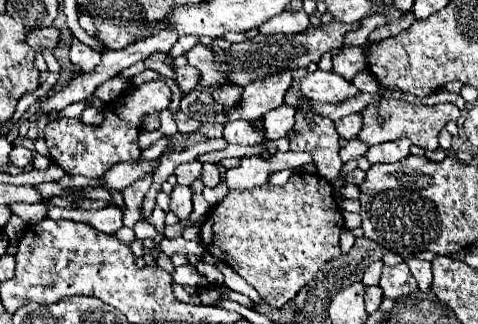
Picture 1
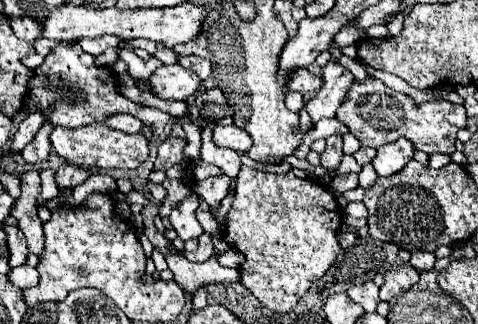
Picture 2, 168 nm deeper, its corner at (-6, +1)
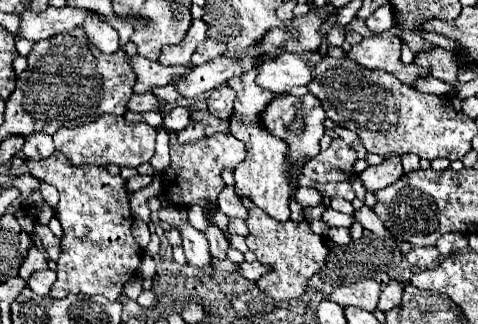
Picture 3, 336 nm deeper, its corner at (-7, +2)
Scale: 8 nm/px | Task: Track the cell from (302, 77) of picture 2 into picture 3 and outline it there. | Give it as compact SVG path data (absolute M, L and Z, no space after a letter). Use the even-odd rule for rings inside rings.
M280 54L276 60L264 60L260 64L256 84L274 94L290 92L292 86L306 86L310 82L310 68L296 54Z

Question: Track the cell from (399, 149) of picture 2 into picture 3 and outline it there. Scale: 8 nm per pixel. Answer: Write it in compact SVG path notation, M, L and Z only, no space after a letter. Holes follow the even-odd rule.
M386 158L378 166L368 166L364 172L360 172L360 180L368 192L378 192L386 188L388 184L394 184L396 180L402 178L402 164L400 158Z

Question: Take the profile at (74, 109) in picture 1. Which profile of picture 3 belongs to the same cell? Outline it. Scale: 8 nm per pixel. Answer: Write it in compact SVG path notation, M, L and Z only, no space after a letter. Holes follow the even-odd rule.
M32 134L26 138L22 152L26 154L26 158L34 158L34 160L42 160L48 158L54 152L54 142L52 136L44 136L44 134Z

